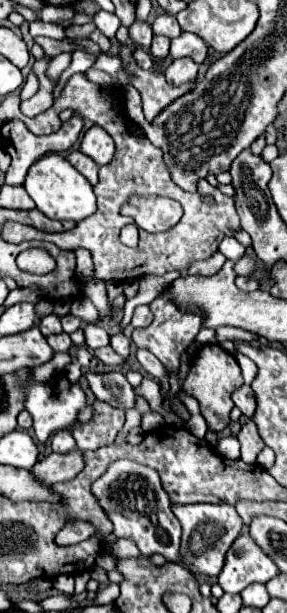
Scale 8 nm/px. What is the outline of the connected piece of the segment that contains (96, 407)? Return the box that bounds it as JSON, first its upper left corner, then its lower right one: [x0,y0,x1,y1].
[71,401,125,451]

